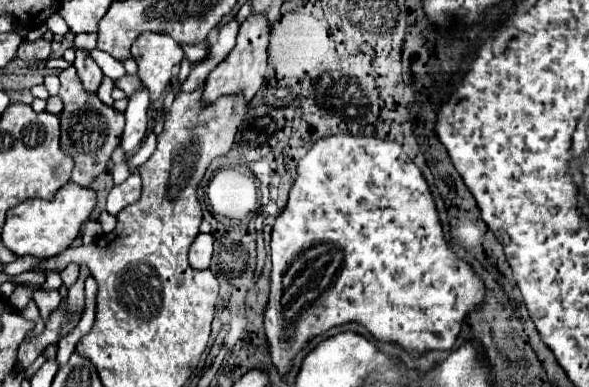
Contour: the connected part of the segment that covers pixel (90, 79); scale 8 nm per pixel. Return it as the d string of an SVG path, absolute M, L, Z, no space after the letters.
M75 51L77 53L77 59L75 59L75 69L77 69L77 75L79 79L83 81L83 87L89 91L89 93L97 93L101 81L103 81L103 71L99 69L99 65L89 57L87 51Z

